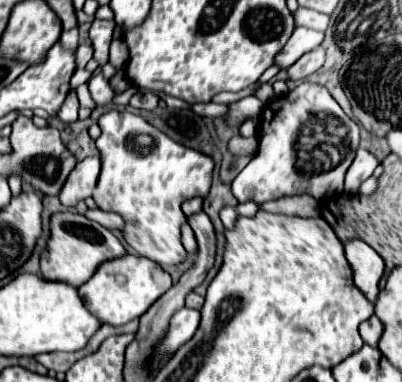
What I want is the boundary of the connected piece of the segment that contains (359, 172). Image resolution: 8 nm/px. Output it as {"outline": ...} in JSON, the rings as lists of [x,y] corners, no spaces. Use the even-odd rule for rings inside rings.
{"outline":[[[358,149],[356,159],[352,161],[352,165],[350,165],[350,169],[346,171],[346,177],[344,177],[344,191],[348,195],[358,195],[360,183],[366,181],[376,167],[378,167],[376,157],[372,153],[368,153],[366,149]]]}

